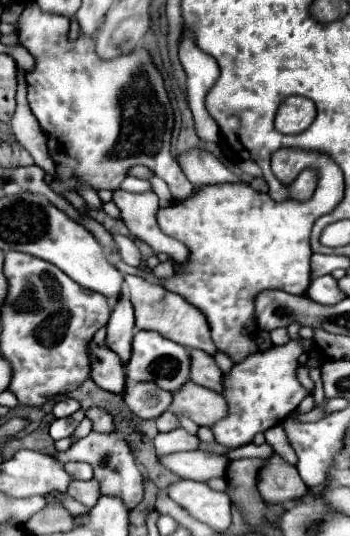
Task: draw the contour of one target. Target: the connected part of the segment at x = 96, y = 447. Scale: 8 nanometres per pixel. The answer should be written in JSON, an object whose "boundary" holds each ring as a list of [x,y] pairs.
{"boundary":[[[91,432],[89,436],[81,438],[71,450],[67,452],[59,452],[55,454],[59,462],[69,462],[69,460],[81,460],[81,462],[89,462],[95,470],[95,478],[101,482],[101,494],[113,494],[119,496],[123,502],[127,502],[127,508],[135,508],[135,504],[141,502],[143,496],[143,476],[137,468],[137,462],[127,446],[127,442],[123,440],[121,434],[117,432]]]}

